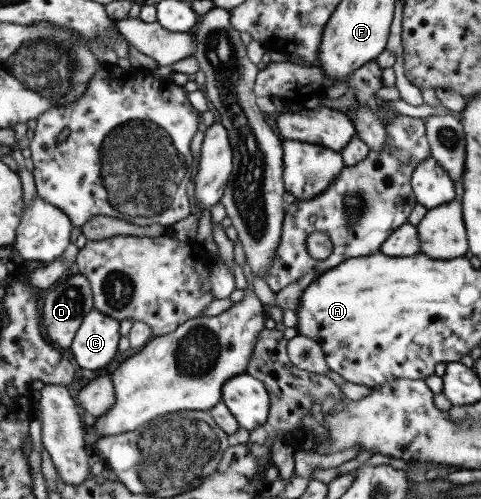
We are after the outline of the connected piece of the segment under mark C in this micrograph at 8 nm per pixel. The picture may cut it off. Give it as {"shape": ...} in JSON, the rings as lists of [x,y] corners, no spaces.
{"shape":[[[91,309],[85,313],[69,351],[81,369],[95,371],[105,367],[109,361],[117,360],[119,337],[118,322],[99,310]]]}

